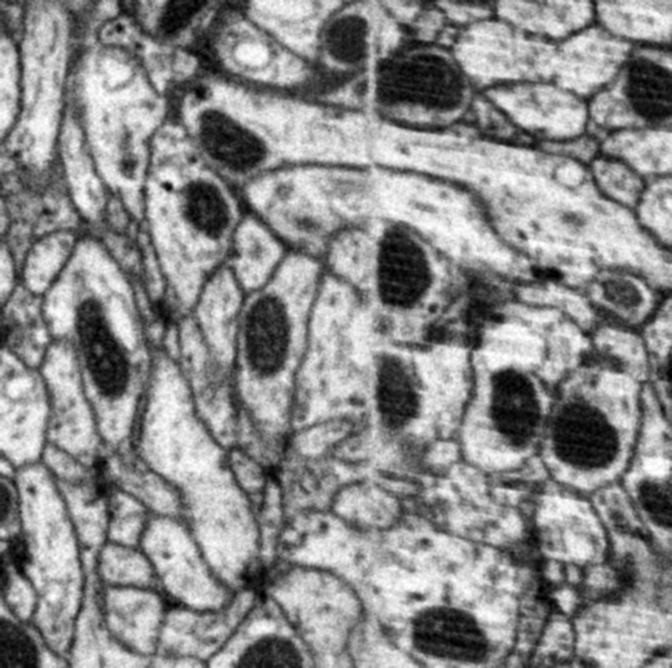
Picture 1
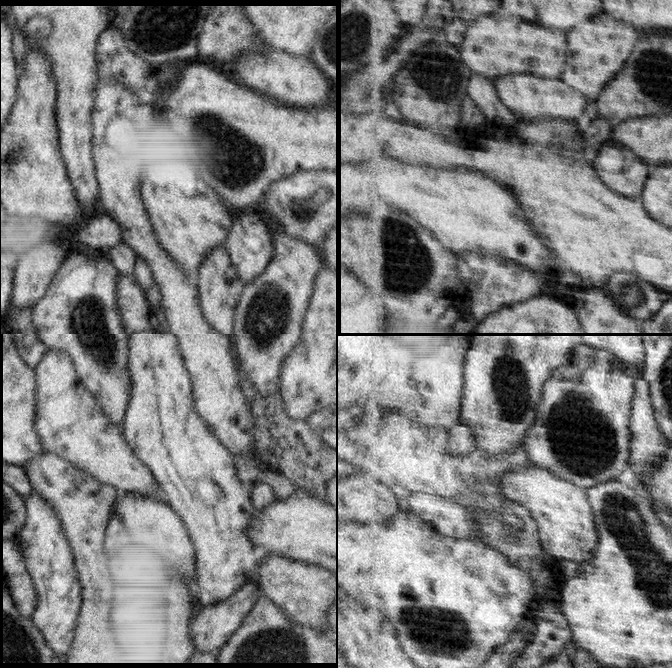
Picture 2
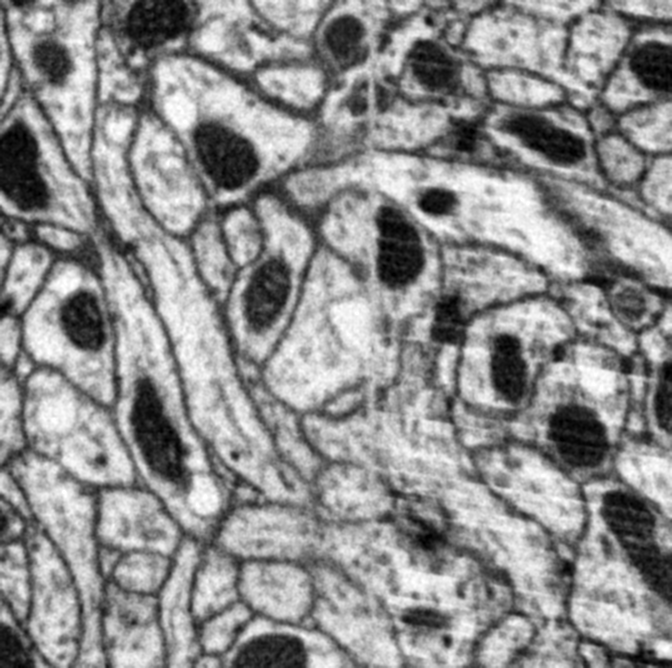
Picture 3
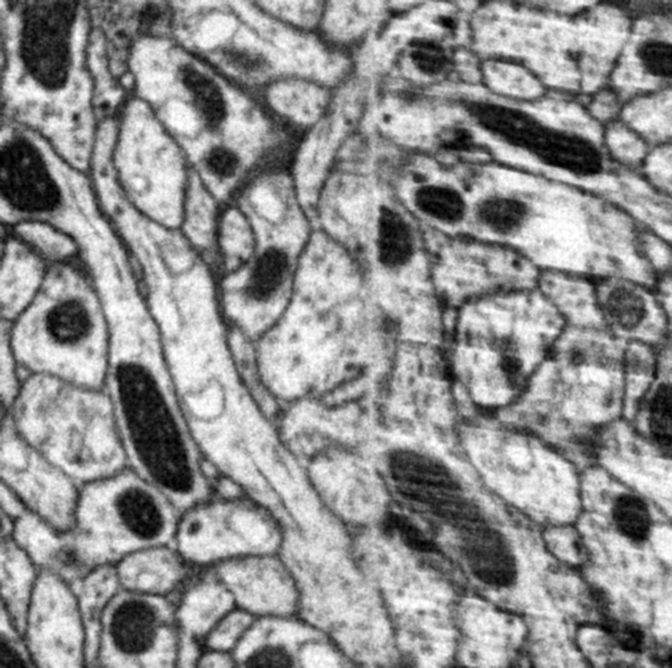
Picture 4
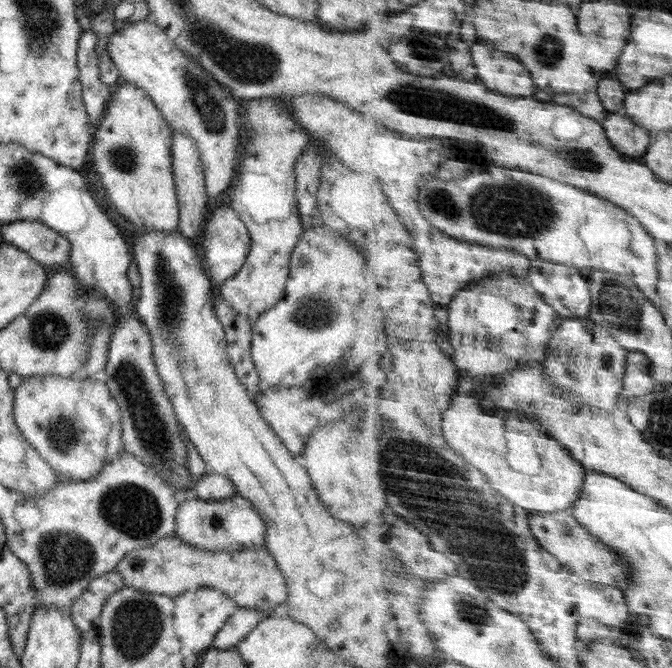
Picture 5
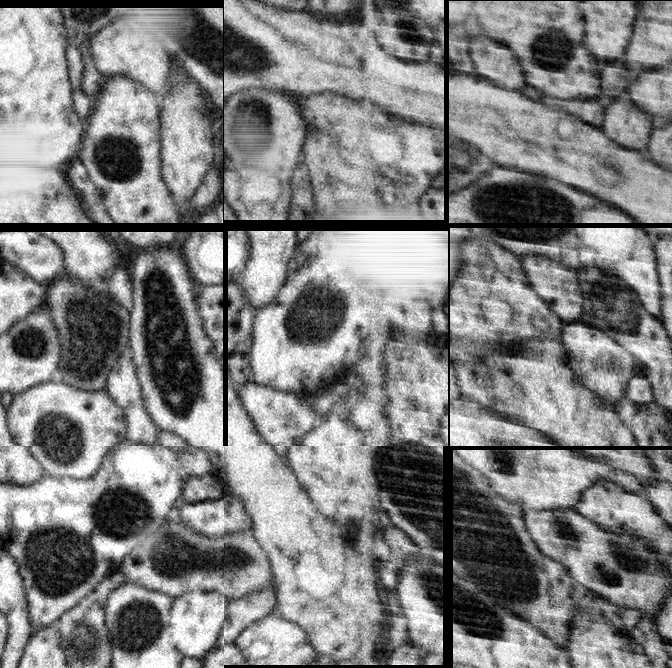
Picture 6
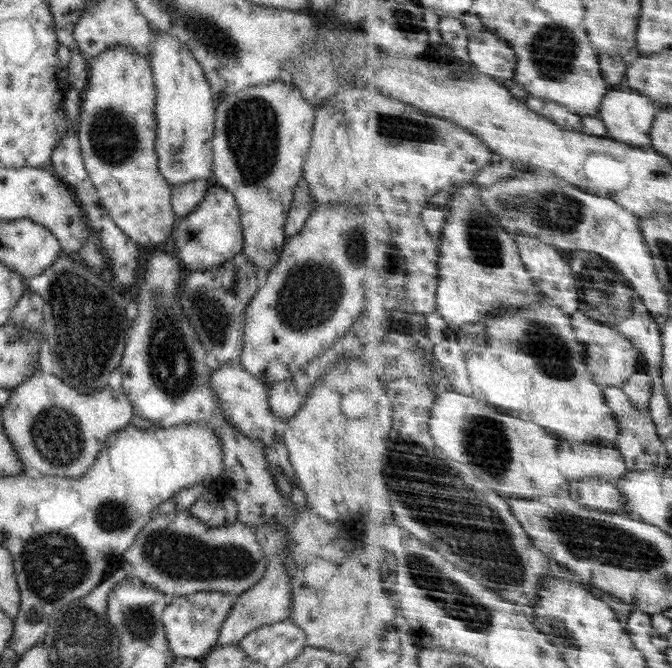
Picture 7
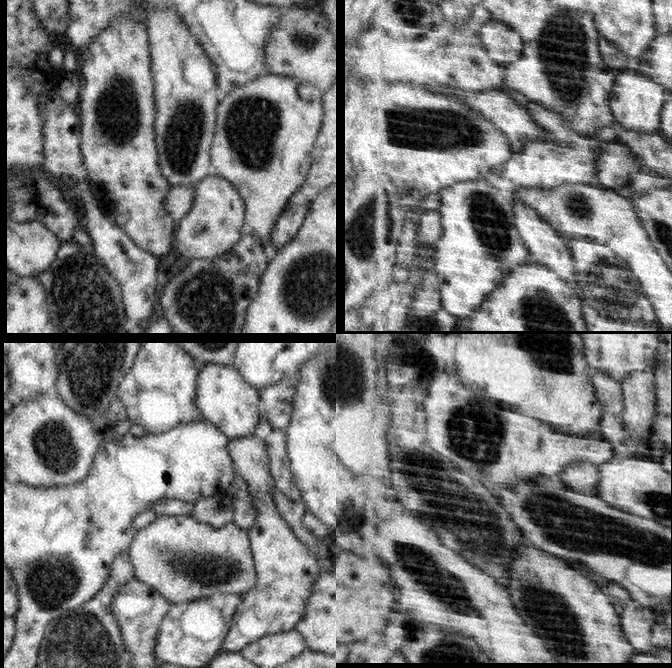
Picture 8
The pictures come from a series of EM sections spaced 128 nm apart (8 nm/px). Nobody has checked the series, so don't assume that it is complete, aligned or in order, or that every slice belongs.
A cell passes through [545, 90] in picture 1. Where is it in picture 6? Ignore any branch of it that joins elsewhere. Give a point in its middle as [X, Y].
[496, 62]

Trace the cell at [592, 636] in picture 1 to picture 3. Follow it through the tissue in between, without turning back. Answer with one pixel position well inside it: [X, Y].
[646, 589]

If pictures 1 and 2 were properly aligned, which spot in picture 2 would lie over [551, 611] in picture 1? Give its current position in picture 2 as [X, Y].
[552, 612]

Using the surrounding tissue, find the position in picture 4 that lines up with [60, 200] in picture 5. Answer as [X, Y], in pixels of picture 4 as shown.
[60, 200]

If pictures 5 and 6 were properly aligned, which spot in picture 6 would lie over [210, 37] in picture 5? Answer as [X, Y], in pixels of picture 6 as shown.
[208, 45]

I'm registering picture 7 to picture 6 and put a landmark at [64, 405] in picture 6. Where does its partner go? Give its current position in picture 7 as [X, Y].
[65, 397]

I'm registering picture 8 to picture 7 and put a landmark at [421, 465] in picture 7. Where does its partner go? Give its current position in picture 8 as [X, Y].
[419, 459]

